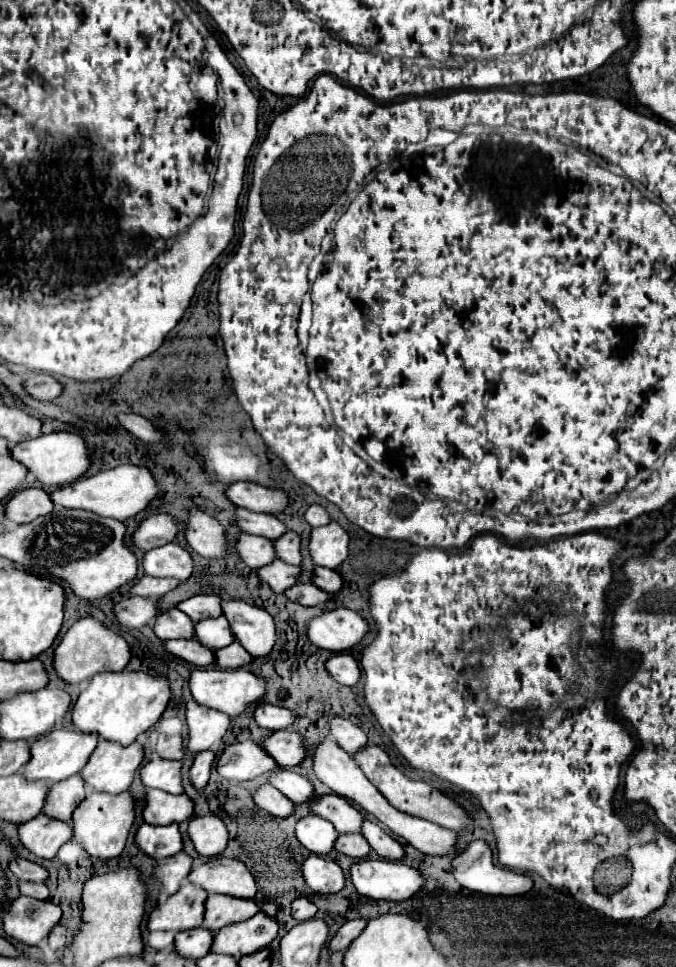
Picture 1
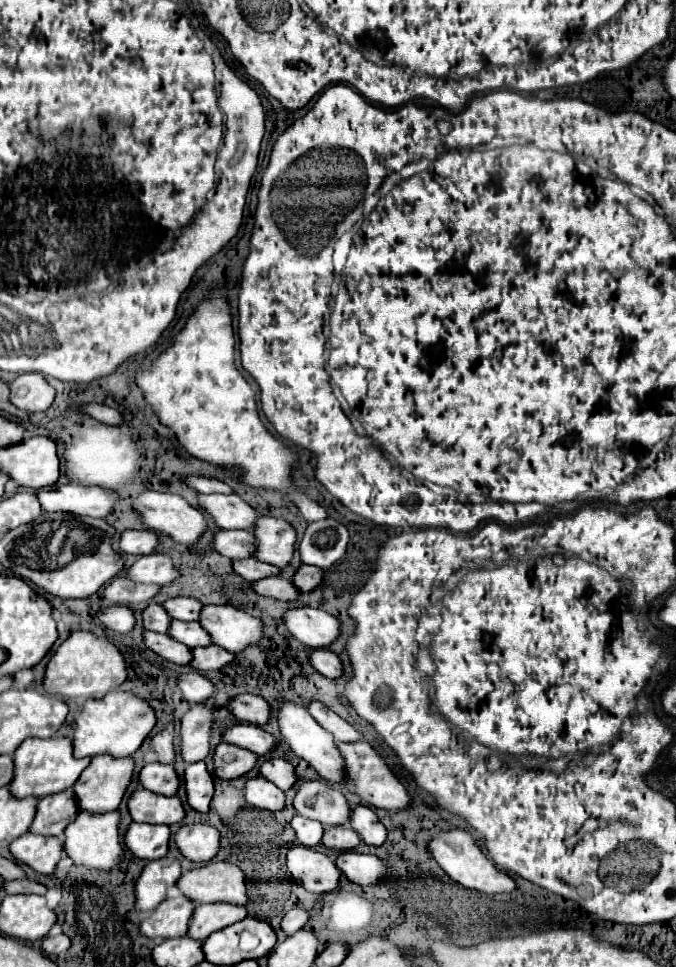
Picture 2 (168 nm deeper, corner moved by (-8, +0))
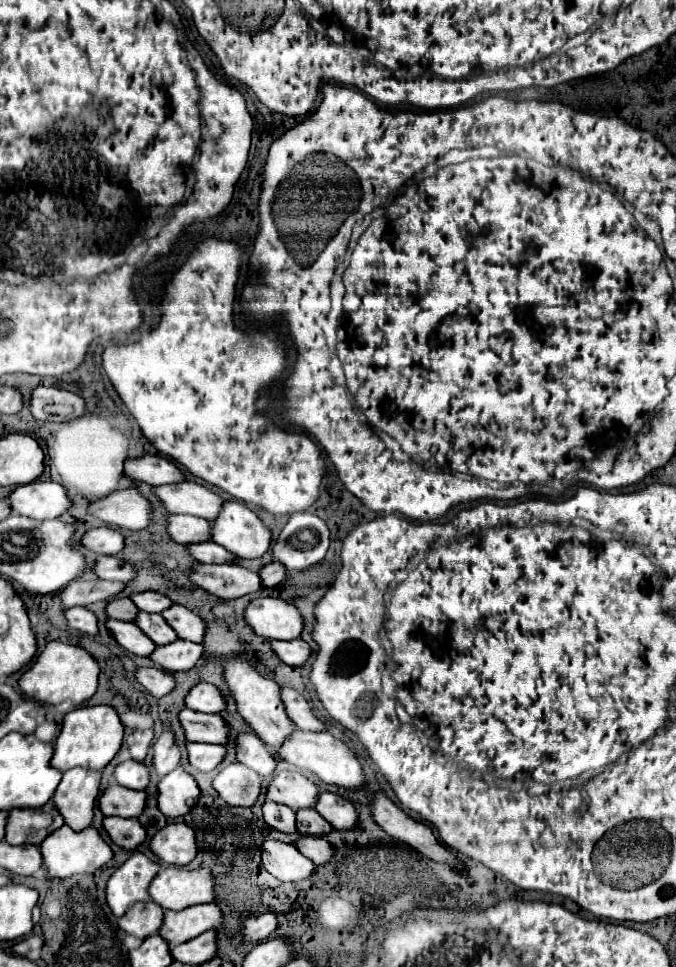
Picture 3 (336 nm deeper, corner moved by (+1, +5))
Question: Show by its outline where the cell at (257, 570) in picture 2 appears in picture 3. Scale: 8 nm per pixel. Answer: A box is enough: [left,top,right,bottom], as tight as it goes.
[187,541,237,563]

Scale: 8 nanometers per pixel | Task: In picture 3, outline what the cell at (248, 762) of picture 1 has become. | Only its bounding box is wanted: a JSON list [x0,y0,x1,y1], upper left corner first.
[187,743,225,771]

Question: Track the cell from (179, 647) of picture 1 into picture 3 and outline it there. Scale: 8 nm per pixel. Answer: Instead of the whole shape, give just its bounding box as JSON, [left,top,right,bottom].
[107,619,157,657]

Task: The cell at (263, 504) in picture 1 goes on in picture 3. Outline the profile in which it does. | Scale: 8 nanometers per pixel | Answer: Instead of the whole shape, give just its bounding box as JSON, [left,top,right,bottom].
[125,455,187,487]

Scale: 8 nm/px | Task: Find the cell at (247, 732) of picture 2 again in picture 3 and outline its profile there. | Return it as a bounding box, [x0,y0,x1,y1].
[179,709,231,745]

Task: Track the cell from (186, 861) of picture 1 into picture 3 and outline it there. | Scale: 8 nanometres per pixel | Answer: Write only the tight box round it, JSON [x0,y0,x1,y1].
[107,853,159,917]

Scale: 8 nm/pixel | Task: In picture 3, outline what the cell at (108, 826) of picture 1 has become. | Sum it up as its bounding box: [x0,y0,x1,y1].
[41,825,113,879]

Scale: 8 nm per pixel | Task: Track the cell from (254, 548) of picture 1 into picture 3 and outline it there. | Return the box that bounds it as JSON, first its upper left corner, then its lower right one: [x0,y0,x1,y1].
[167,515,213,545]

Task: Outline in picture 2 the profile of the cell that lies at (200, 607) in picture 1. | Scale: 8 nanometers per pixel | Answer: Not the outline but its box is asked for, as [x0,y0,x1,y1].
[162,598,202,622]

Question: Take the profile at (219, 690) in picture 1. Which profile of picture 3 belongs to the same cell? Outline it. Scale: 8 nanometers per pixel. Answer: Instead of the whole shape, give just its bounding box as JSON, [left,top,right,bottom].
[137,667,175,697]

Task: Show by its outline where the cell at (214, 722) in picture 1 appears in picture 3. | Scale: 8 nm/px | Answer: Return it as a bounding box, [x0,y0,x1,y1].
[153,731,181,777]

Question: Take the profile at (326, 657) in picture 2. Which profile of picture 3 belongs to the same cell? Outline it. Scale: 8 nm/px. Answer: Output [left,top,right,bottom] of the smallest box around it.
[271,639,311,667]

